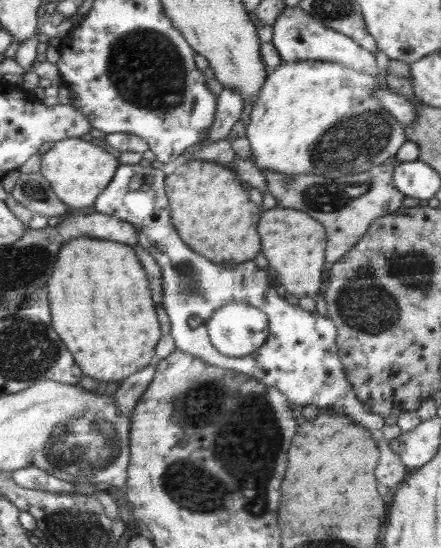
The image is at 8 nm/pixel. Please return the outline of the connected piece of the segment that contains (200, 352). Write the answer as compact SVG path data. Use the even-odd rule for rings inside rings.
M141 164L119 166L120 173L116 173L116 181L112 181L112 185L107 185L108 189L104 189L104 197L100 197L100 201L96 201L94 206L98 213L118 217L134 225L139 231L138 244L150 253L156 259L156 263L160 265L162 271L162 304L170 319L172 329L170 336L174 338L175 349L200 357L208 364L255 377L265 386L279 389L288 397L288 401L292 401L300 408L310 404L321 409L330 408L332 412L346 414L356 424L372 429L372 432L381 432L385 418L366 409L364 403L356 397L350 380L344 374L344 366L342 366L342 360L338 357L337 352L337 329L334 321L328 319L327 315L318 315L316 310L308 311L300 308L299 304L290 305L290 303L286 303L286 299L276 295L274 287L268 285L268 271L258 269L254 261L246 261L244 265L225 266L211 262L207 257L194 253L186 243L180 241L179 233L176 233L176 228L172 225L170 205L165 191L166 175L164 172L161 169L152 166L145 167ZM230 302L254 305L266 313L269 320L269 335L264 340L264 344L242 357L228 357L220 353L210 343L207 333L206 322L208 319L212 317L216 309L220 309Z

